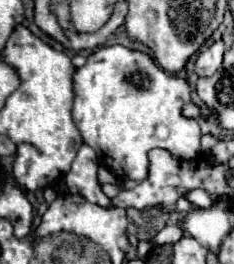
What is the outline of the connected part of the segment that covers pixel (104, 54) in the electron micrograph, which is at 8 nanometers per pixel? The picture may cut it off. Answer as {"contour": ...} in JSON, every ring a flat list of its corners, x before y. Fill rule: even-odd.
{"contour":[[121,44,97,48,89,54,85,66,77,68,73,92,73,120,83,142,95,150,99,164,109,168,121,180,131,178,141,182,147,178,147,152,151,148,165,148,179,160,195,160,201,154,199,124,195,118,185,118,181,114,183,106,191,102,189,82,163,70,141,50,131,50],[135,72,145,72,149,84,137,88,131,82]]}

